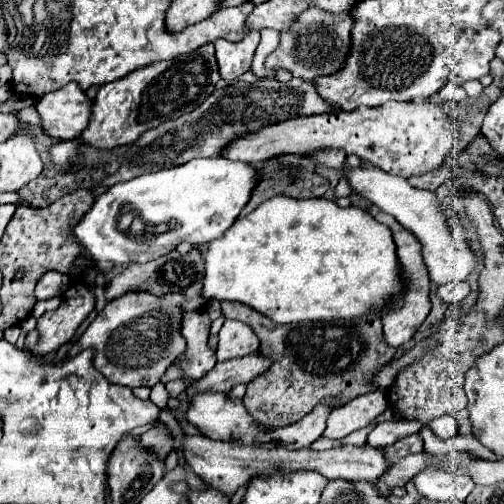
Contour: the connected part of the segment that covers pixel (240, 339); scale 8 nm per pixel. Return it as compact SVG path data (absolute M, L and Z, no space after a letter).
M225 319L219 331L219 345L217 345L217 361L227 361L235 357L253 355L259 351L257 335L241 321Z

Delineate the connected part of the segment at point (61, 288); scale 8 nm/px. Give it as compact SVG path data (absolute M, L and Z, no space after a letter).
M45 273L45 277L41 277L41 281L35 287L35 297L39 301L59 297L65 293L67 287L69 287L69 277L61 273Z

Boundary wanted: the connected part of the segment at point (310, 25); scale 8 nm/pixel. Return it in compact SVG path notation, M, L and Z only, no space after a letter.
M319 7L305 9L287 31L281 31L281 43L279 47L267 57L265 65L269 69L285 69L293 77L299 77L303 81L315 83L319 77L333 75L343 69L345 57L351 53L351 29L353 29L353 13L325 13Z

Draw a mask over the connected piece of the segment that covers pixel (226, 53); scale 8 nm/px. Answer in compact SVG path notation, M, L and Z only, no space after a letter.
M249 31L237 43L221 39L221 41L215 41L213 45L215 45L217 65L219 65L219 75L227 83L231 83L233 79L237 79L245 71L249 71L251 61L253 61L253 53L259 45L259 33Z

